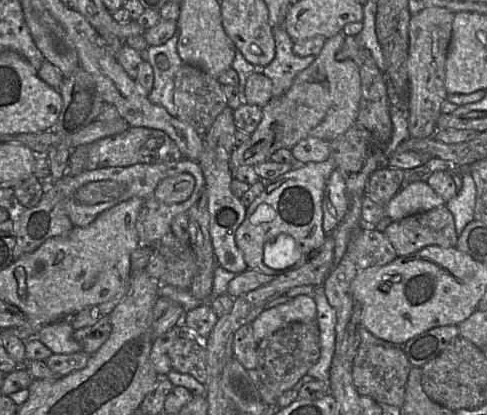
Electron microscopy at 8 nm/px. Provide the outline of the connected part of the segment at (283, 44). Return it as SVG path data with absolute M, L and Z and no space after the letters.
M283 26L273 27L273 36L275 57L269 65L261 69L273 83L272 98L278 98L290 89L295 77L311 65L316 56L299 57L294 54L294 41Z

